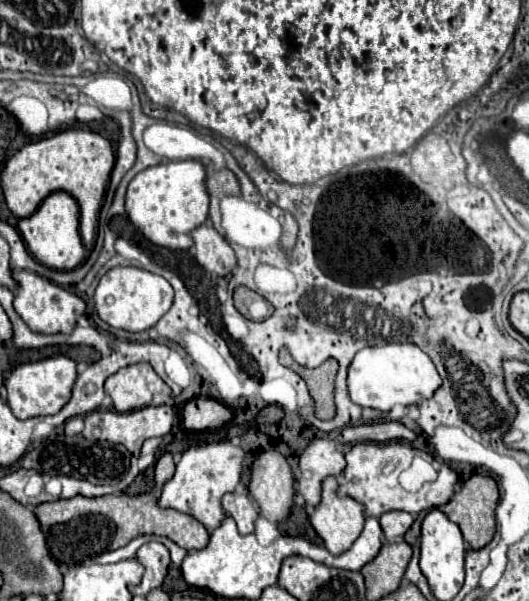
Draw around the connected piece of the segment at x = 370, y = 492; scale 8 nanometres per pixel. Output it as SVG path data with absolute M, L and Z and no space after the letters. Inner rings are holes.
M395 441L391 445L357 443L345 453L345 459L347 459L347 467L345 467L343 475L345 475L347 483L341 485L337 493L339 495L349 495L349 497L357 499L359 503L363 503L367 517L381 517L383 513L393 511L393 509L419 513L419 511L425 511L425 509L445 505L451 499L451 495L454 494L454 485L457 483L457 473L447 463L441 463L433 455L429 455L425 451L419 451L419 449L411 447L409 443L401 443L401 441ZM415 455L421 455L423 459L431 461L431 465L437 469L439 477L437 477L435 483L427 483L419 491L405 491L399 485L397 479L399 479L401 471L411 467L411 461L413 461Z

